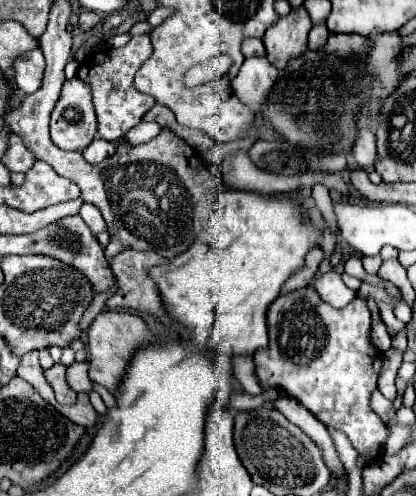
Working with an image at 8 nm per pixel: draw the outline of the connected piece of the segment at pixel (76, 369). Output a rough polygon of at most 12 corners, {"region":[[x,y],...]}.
{"region":[[87,361],[67,367],[67,383],[77,393],[91,391]]}

